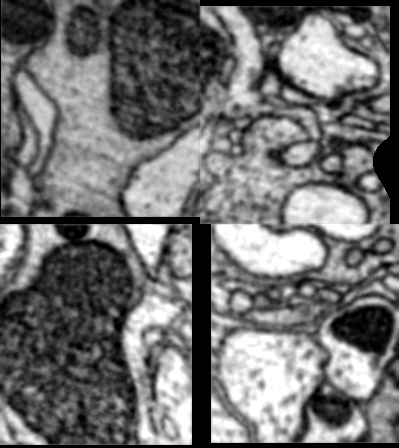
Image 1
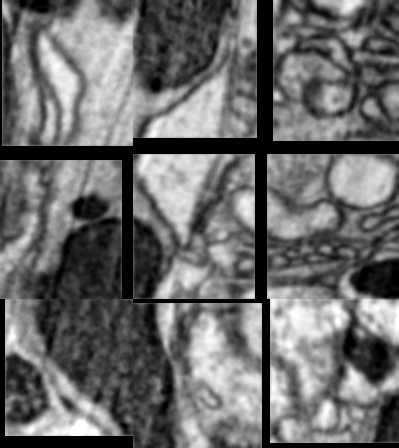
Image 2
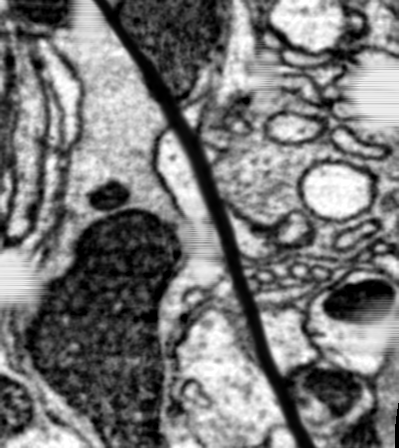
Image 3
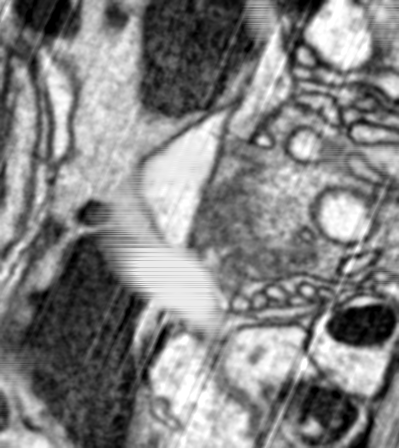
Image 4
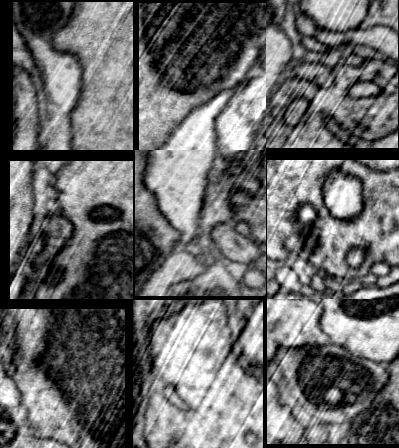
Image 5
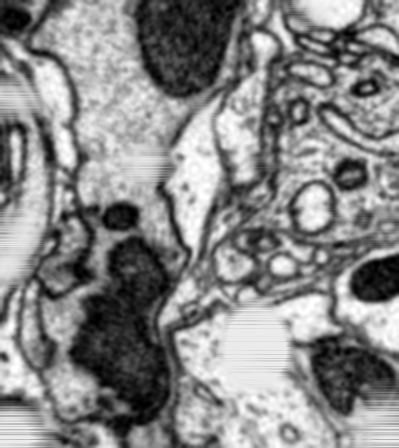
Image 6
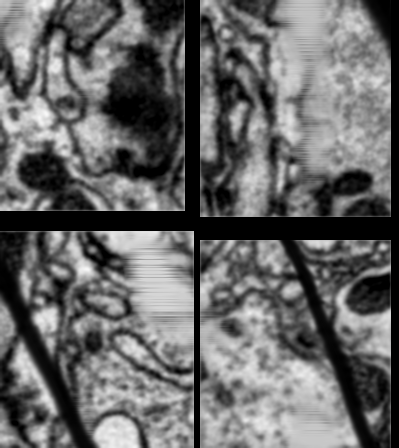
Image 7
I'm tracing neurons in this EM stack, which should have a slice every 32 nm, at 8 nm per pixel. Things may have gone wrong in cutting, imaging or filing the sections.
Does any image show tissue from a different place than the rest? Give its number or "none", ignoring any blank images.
none

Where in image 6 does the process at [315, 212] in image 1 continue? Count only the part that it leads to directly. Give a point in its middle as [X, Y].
[350, 176]

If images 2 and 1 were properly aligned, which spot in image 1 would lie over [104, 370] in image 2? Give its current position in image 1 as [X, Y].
[52, 403]

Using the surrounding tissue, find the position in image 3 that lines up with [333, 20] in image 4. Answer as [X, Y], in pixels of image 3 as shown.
[302, 0]

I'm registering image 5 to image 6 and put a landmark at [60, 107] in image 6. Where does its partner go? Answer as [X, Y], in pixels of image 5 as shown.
[67, 97]

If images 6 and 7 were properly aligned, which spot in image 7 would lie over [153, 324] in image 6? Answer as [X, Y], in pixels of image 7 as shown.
[173, 62]

